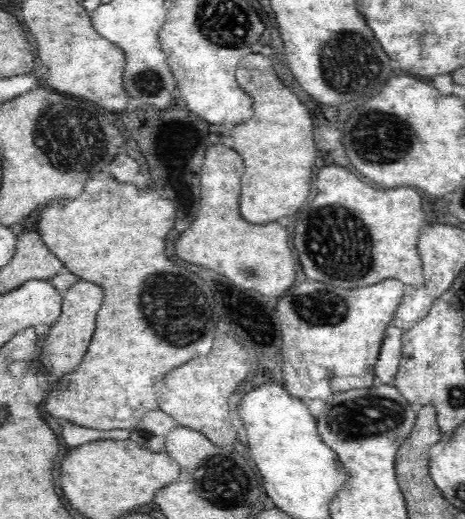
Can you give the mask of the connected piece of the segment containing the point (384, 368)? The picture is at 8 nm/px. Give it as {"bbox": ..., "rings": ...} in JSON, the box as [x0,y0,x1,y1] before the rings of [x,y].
{"bbox":[373,323,403,385],"rings":[[[391,323],[386,326],[383,340],[373,365],[376,384],[390,385],[399,368],[402,351],[403,329],[394,327]]]}

